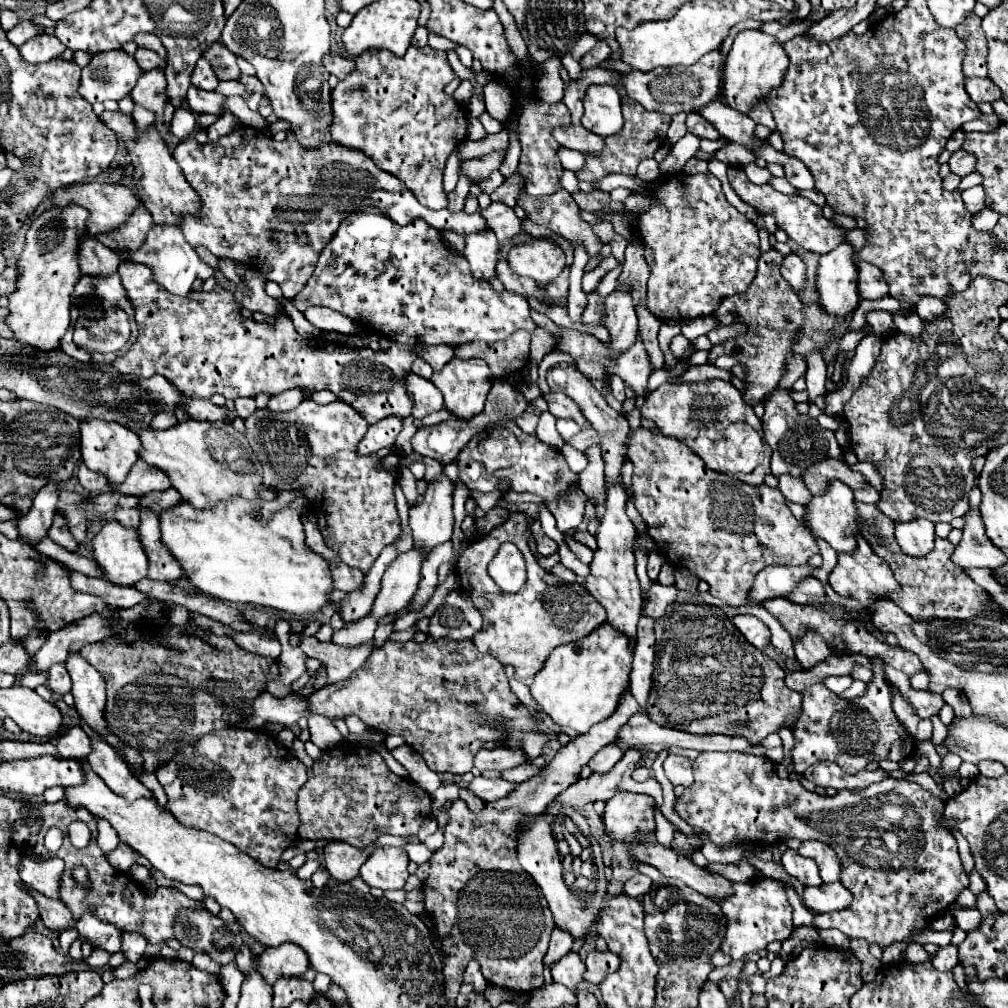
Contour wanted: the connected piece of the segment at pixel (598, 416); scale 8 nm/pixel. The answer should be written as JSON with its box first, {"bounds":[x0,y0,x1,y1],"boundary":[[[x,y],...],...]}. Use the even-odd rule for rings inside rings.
{"bounds":[547,364,629,490],"boundary":[[[559,364],[557,368],[547,370],[547,384],[549,384],[551,390],[561,390],[569,398],[573,398],[577,402],[577,406],[583,410],[585,418],[591,422],[591,426],[599,432],[599,438],[601,438],[601,454],[603,454],[603,460],[605,460],[605,486],[621,484],[627,490],[627,486],[621,480],[621,468],[623,468],[623,464],[627,460],[627,448],[625,448],[625,440],[627,440],[627,434],[629,434],[627,420],[617,410],[613,410],[605,402],[605,398],[591,386],[591,382],[583,374],[579,374],[579,370],[575,370],[573,366]]]}

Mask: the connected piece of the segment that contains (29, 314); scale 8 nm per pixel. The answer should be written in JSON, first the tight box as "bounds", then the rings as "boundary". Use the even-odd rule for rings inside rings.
{"bounds":[7,204,89,352],"boundary":[[[71,204],[69,208],[45,210],[35,218],[27,232],[25,250],[19,258],[17,290],[9,296],[7,326],[13,330],[17,342],[29,344],[37,350],[49,352],[59,348],[61,336],[69,328],[71,292],[81,278],[79,270],[79,238],[85,236],[85,220],[89,212]]]}

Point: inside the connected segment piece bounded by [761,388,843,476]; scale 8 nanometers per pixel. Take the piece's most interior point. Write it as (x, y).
(798, 441)

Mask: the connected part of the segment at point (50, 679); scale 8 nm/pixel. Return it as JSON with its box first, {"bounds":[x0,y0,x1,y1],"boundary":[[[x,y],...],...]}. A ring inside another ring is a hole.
{"bounds":[47,664,71,696],"boundary":[[[55,664],[47,670],[47,688],[59,696],[71,692],[71,678],[65,670],[65,664]]]}

